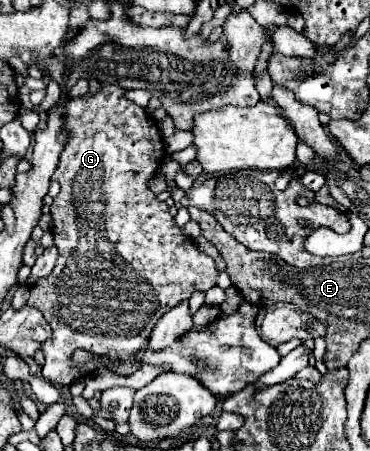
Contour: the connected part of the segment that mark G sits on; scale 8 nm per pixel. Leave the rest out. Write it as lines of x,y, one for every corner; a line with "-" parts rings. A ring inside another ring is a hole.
101,84
101,90
97,94
85,94
81,98
73,98
67,102
67,126
71,130
69,142
61,154
59,166
53,174
53,180
57,180
61,184
61,192
55,196
53,204
51,204
51,218
53,218
53,238
55,238
55,246
59,248
59,258
55,264
55,270
51,270
51,274
39,282
35,282
35,286
31,286
31,298
29,298
29,306
37,308
47,324
51,326
51,338
47,338
47,342
43,342
41,350
45,354
45,366
41,368
41,374
45,380
49,380
55,386
71,386
75,382
75,378
79,378
75,364
71,362
71,354
75,350
87,350
89,354
97,354
99,358
103,358
103,366
95,366
91,362
91,366
87,366
87,372
93,374
97,370
113,370
119,376
131,376
133,372
137,372
135,368
135,354
139,350
145,350
147,340
151,336
151,330
155,328
155,322
159,322
159,318
171,310
173,306
177,306
179,302
185,302
191,298
193,292
207,292
209,288
213,288
217,284
217,268
213,258
209,258
207,254
203,254
195,240
185,236
181,232
181,228
175,224
175,218
169,214
169,206
165,202
159,202
155,198
155,194
149,190
149,180
153,178
153,174
159,170
163,158
165,158
165,148
161,146
161,134
157,128
157,122
145,112
145,108
137,106
135,102
131,102
129,98
125,98
125,90
121,86
115,84

